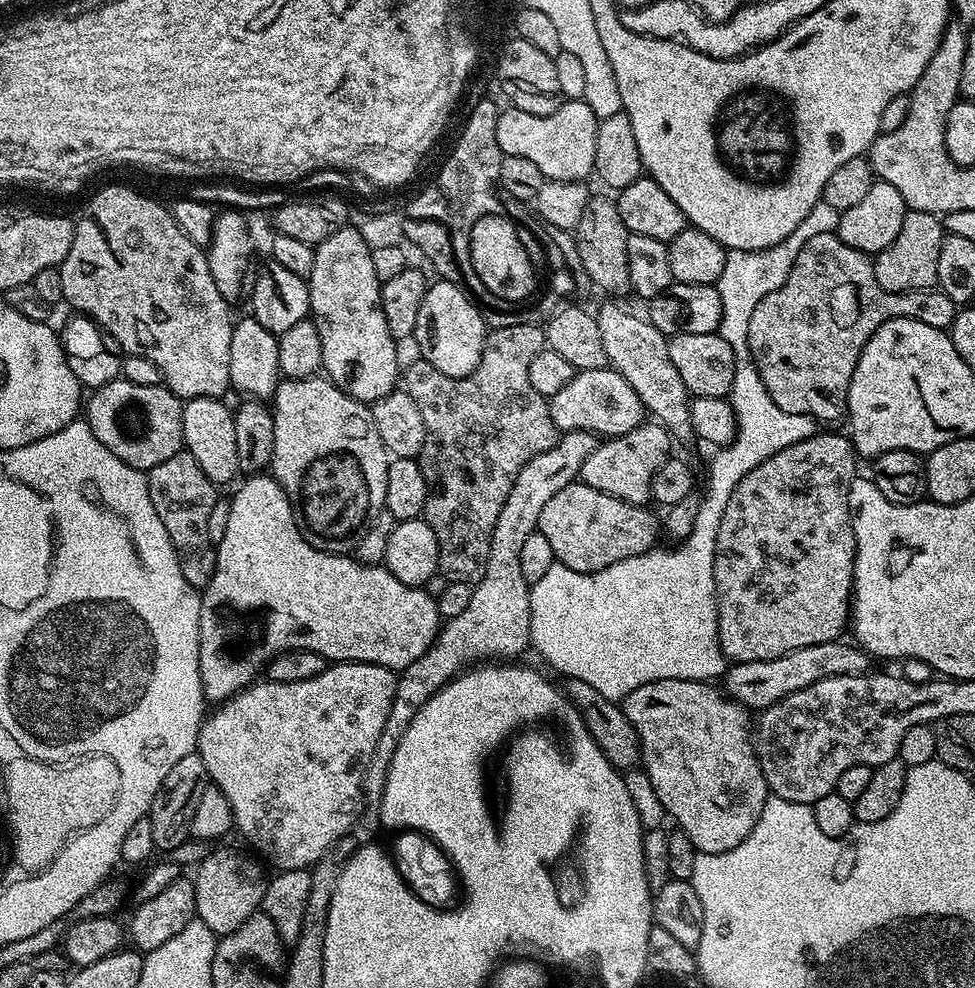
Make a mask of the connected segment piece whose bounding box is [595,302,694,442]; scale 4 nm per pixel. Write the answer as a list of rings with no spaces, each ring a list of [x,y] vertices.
[[[610,303],[614,304],[604,304],[600,312],[595,313],[598,330],[602,334],[602,346],[606,346],[606,358],[609,365],[615,368],[618,374],[622,374],[622,378],[626,378],[630,386],[634,386],[634,394],[638,394],[638,398],[644,403],[645,413],[663,424],[673,441],[680,442],[680,440],[688,439],[691,441],[694,433],[690,422],[690,393],[682,382],[682,377],[678,375],[674,362],[670,362],[669,337],[662,335],[643,315],[635,316],[634,313],[619,308],[616,305],[619,303]]]

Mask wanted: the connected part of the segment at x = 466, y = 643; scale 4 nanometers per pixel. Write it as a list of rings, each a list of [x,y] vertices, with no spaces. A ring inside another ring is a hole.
[[[565,432],[558,443],[550,450],[530,458],[522,470],[518,470],[518,478],[514,486],[510,486],[510,494],[498,513],[498,522],[494,522],[494,534],[490,538],[490,558],[486,558],[486,574],[475,584],[470,602],[466,610],[456,617],[444,620],[437,632],[434,642],[422,654],[422,658],[414,658],[410,666],[406,666],[396,678],[394,702],[390,706],[390,714],[386,718],[386,726],[382,726],[382,734],[378,738],[378,746],[370,758],[367,770],[364,771],[363,803],[372,811],[379,813],[380,800],[384,796],[384,783],[388,777],[388,767],[394,758],[394,750],[402,738],[402,734],[410,726],[414,714],[426,706],[426,702],[442,686],[446,686],[461,672],[479,665],[481,662],[512,662],[524,651],[529,651],[532,643],[530,630],[530,598],[532,589],[522,578],[522,546],[530,534],[540,527],[542,506],[562,490],[562,486],[573,483],[579,477],[586,458],[596,448],[598,438],[593,432]]]

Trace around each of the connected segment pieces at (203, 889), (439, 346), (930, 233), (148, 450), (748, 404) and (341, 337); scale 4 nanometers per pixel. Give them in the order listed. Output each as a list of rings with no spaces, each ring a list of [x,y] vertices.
[[[209,851],[208,855],[195,865],[196,914],[206,922],[217,937],[229,936],[246,918],[250,918],[264,903],[266,875],[248,856],[240,852]]]
[[[441,279],[429,283],[422,298],[422,306],[418,306],[418,326],[414,333],[414,341],[420,347],[419,355],[422,359],[430,362],[430,366],[442,370],[442,374],[447,376],[465,376],[475,370],[482,358],[486,335],[486,327],[484,328],[484,320],[480,317],[479,310],[481,311],[473,297],[459,283],[451,284]]]
[[[905,211],[902,230],[886,250],[875,253],[872,269],[882,290],[891,292],[922,292],[937,287],[938,250],[942,250],[945,230],[941,217],[935,212]]]
[[[126,379],[112,380],[106,386],[95,389],[86,400],[86,419],[94,438],[110,450],[122,462],[147,470],[174,458],[184,448],[182,438],[182,410],[184,405],[179,396],[160,384],[134,386]]]
[[[823,202],[816,204],[798,226],[782,242],[778,242],[769,248],[754,250],[753,252],[729,251],[726,258],[726,267],[717,278],[715,286],[722,298],[722,322],[718,334],[726,342],[730,342],[730,350],[736,355],[736,369],[734,370],[734,382],[730,393],[732,412],[736,415],[736,436],[726,445],[717,447],[708,464],[708,481],[705,482],[701,495],[700,508],[697,510],[696,520],[710,520],[712,524],[722,522],[722,514],[726,514],[726,502],[730,502],[730,494],[754,470],[754,466],[762,466],[766,458],[778,454],[778,450],[786,450],[786,446],[794,446],[794,442],[802,442],[806,438],[816,435],[818,422],[813,416],[806,414],[790,414],[782,410],[770,398],[766,386],[762,386],[762,378],[758,374],[755,364],[748,355],[748,331],[750,330],[750,318],[758,307],[758,302],[766,298],[766,294],[774,294],[782,282],[790,274],[794,266],[794,258],[810,238],[818,234],[835,232],[840,221],[838,210],[834,206],[826,206]]]
[[[351,226],[338,229],[330,238],[315,245],[314,270],[306,278],[311,319],[316,321],[322,342],[323,375],[337,384],[350,398],[362,404],[373,405],[386,394],[397,391],[402,376],[402,364],[396,361],[398,342],[386,326],[386,314],[382,314],[380,285],[382,281],[374,274],[372,250],[362,240],[358,230]]]

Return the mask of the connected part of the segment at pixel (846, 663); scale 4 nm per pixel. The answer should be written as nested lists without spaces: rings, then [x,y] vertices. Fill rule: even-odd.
[[[840,640],[818,642],[814,646],[790,650],[790,654],[773,660],[733,663],[722,677],[723,691],[746,709],[763,710],[782,702],[782,698],[798,690],[806,690],[806,686],[814,686],[814,682],[822,682],[822,678],[865,675],[870,668],[868,653],[855,643],[844,643]]]

